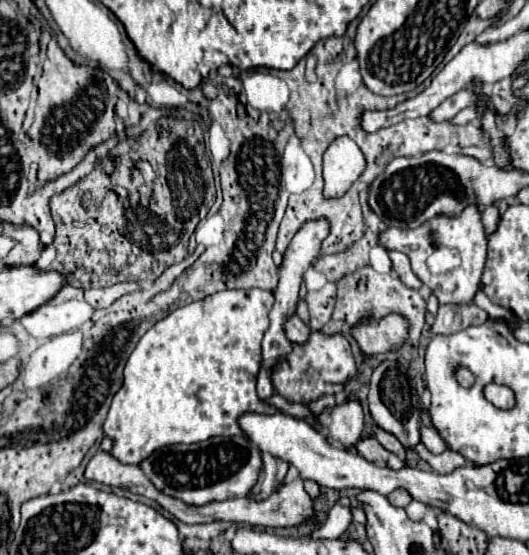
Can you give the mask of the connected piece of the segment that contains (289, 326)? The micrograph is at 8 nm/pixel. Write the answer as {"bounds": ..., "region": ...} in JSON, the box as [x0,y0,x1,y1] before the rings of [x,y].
{"bounds":[286,315,310,345],"region":[[[294,315],[294,317],[288,319],[288,323],[286,323],[286,335],[288,335],[288,339],[290,339],[292,343],[304,345],[304,343],[308,341],[308,337],[310,337],[310,327],[308,327],[306,323],[302,323],[302,321]]]}

